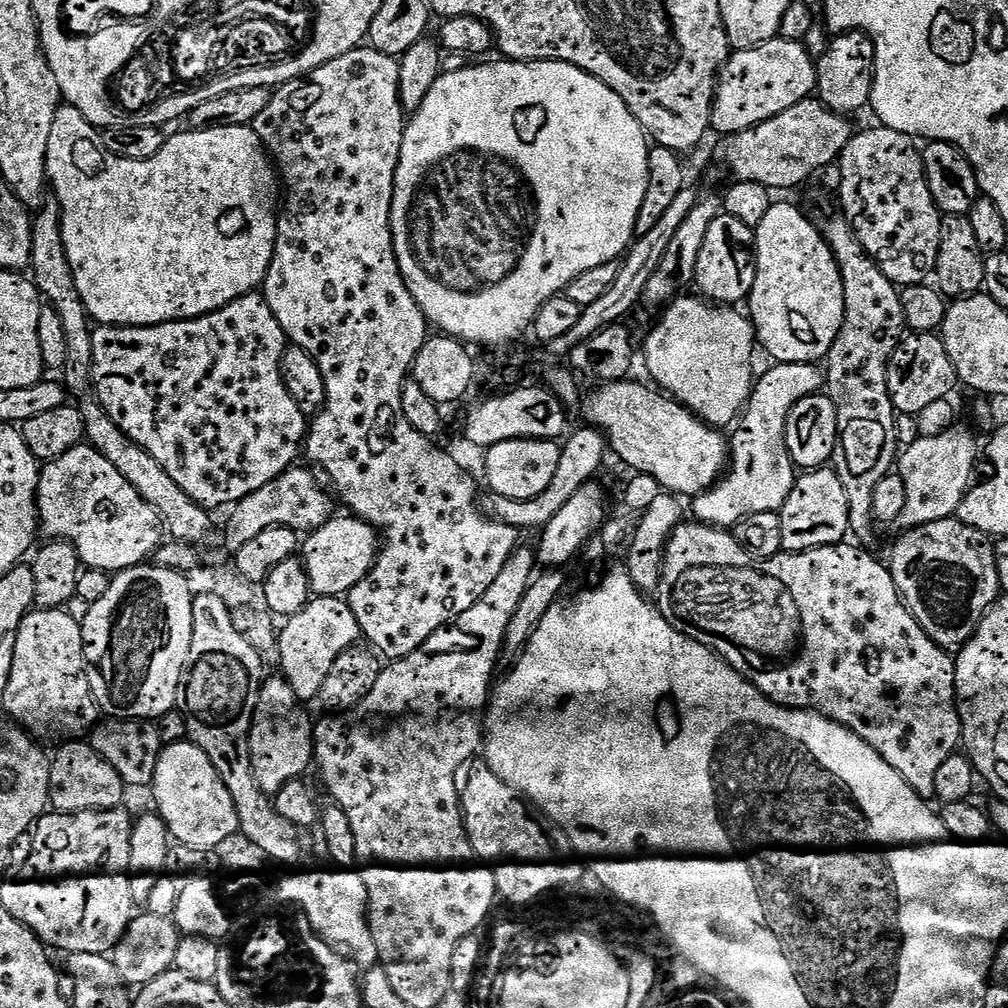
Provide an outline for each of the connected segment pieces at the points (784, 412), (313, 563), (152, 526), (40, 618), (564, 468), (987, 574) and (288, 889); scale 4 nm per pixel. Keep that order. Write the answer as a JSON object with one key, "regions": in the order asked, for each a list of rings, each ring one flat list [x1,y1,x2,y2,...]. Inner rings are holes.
{"regions":[[[784,363,771,365,771,369,753,385,752,393,737,423,737,430,730,438,730,461,728,471,705,492,693,499,693,516,699,523,711,524,713,527,732,528,742,518,752,513,779,511,793,489,796,467,789,456,785,444,786,422,790,410,802,398,815,395,824,384,823,371,817,365,804,363]],[[333,515,303,539,300,556,304,561,313,595,338,597,347,595,347,592,366,576,379,555,380,534,377,527,357,515,343,515]],[[87,442,76,444,70,450,66,450,66,454,62,454,57,460,47,461,41,467,40,485,36,491,36,514,39,531,43,535,45,532,49,541,66,540,69,544,75,545,76,553,80,556,81,565,85,569,96,569,107,574,115,574,117,572,125,572,128,568,137,568,139,564,145,563,162,543,162,537,160,537,160,532,162,536,162,521,156,515,154,506,150,506,150,502,146,502,146,498,142,498,142,494,138,494,138,490,134,490,134,486,130,486,130,482,126,482,126,478,122,478,119,468,114,467,104,455]],[[42,608,29,611,17,632,12,674,2,693,2,708,15,723,37,737,76,738,79,732,87,733,97,723,98,705,88,685,80,625,81,621,64,608],[27,680,37,680,36,696,29,700,32,688,24,684]],[[591,426,583,427,584,428,578,429,576,433,573,431,571,435,563,441,560,450,558,470,554,474,554,484,551,484,547,490,530,500,508,499,502,494,489,491,487,493,488,496,484,497,483,495,479,499,478,503,481,512,517,530,532,527,538,530,547,525,550,519,554,518,559,510,562,510,562,506,564,506,566,502,570,502,570,498,574,497,574,494,578,493,578,490,580,490,584,484,593,481,593,478,596,476,595,472,604,464,604,451,606,453,609,451,610,445,604,433,601,432,599,428]],[[958,518,932,521,918,525,899,533,896,545,892,548,890,571,900,597,912,612,912,617,922,626,922,630,939,648,959,650,972,637,973,629,964,628,968,624,967,616,972,608,986,610,1001,595,998,566,996,565,996,549,984,533,962,523]],[[332,869,293,873,290,882,280,886,278,902,292,902,304,906,312,924,332,942,342,944,351,963,362,972,379,965,378,950,368,924,368,895,360,878,351,871]]]}

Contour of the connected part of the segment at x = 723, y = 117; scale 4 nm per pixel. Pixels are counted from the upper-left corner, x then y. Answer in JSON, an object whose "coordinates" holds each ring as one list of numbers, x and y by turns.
{"coordinates":[[777,38,756,48,733,51,718,73,711,127,720,134,735,134,809,99,816,90,816,60,804,47,799,40]]}

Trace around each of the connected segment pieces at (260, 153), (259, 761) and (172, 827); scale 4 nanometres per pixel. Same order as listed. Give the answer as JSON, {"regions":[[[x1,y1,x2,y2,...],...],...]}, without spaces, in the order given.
{"regions":[[[60,106,54,114,54,126,50,126,47,183,51,191,52,188,56,191,54,200,60,206,60,225,66,246,66,258,74,270,74,282,78,282,78,294,82,294,82,302,86,306,89,317,97,325,141,328,151,324,165,324,171,320,189,320,205,316,234,302,239,296,257,291,263,285,266,274,270,270,276,245,278,172,264,143,251,126,222,126,201,132,185,130,165,139,162,150,158,150,154,158,146,158,146,162,130,162,126,158,118,158,110,154,98,143,92,123,77,108]],[[269,675,260,686,260,701,248,735,252,769,260,789,274,794,286,782,301,779,314,764,314,720,304,713,305,705,297,700,294,690,283,675]],[[194,743,169,744,161,747,158,766,150,785,150,793,156,799,155,811,163,818,169,837,177,844,185,844,208,854,220,842,239,833,238,810,234,810,234,798,226,790,226,782,214,770,214,762]]]}

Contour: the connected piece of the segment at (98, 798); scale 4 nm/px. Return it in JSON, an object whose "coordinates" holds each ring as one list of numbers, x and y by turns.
{"coordinates":[[64,742,56,752,56,757,51,757,48,769,50,770,50,786,48,787,48,803,52,812,101,812,106,808,118,808,125,803,124,780,98,754,92,749,91,743,76,744,80,742]]}

